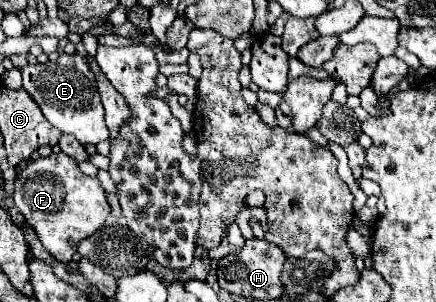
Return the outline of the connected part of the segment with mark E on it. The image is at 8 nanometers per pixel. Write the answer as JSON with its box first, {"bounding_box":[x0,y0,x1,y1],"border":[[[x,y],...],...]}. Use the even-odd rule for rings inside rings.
{"bounding_box":[23,45,109,145],"border":[[[77,45],[75,55],[61,53],[59,59],[47,61],[45,65],[25,65],[23,69],[23,89],[35,97],[35,103],[41,107],[45,119],[61,129],[67,135],[73,135],[81,145],[97,145],[109,137],[109,129],[105,127],[105,111],[101,105],[101,97],[95,85],[95,75],[87,65],[87,53],[81,45]]]}

